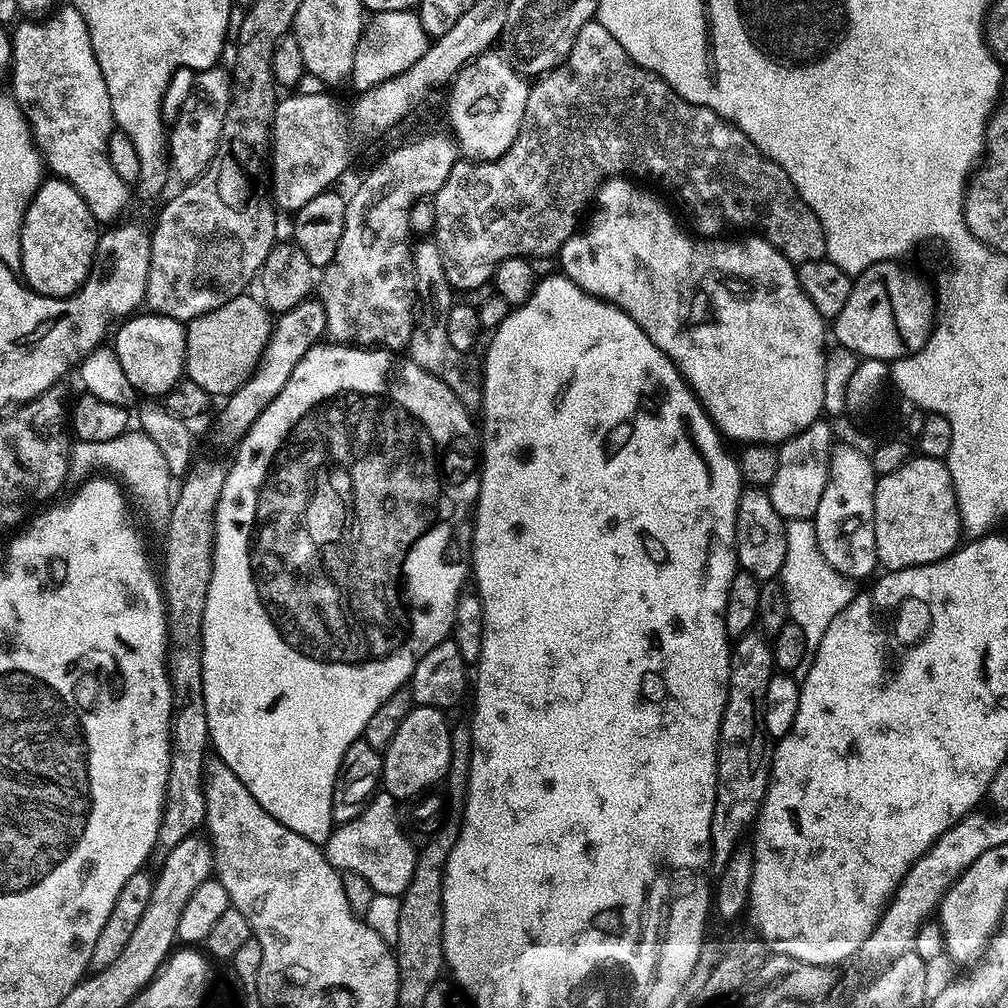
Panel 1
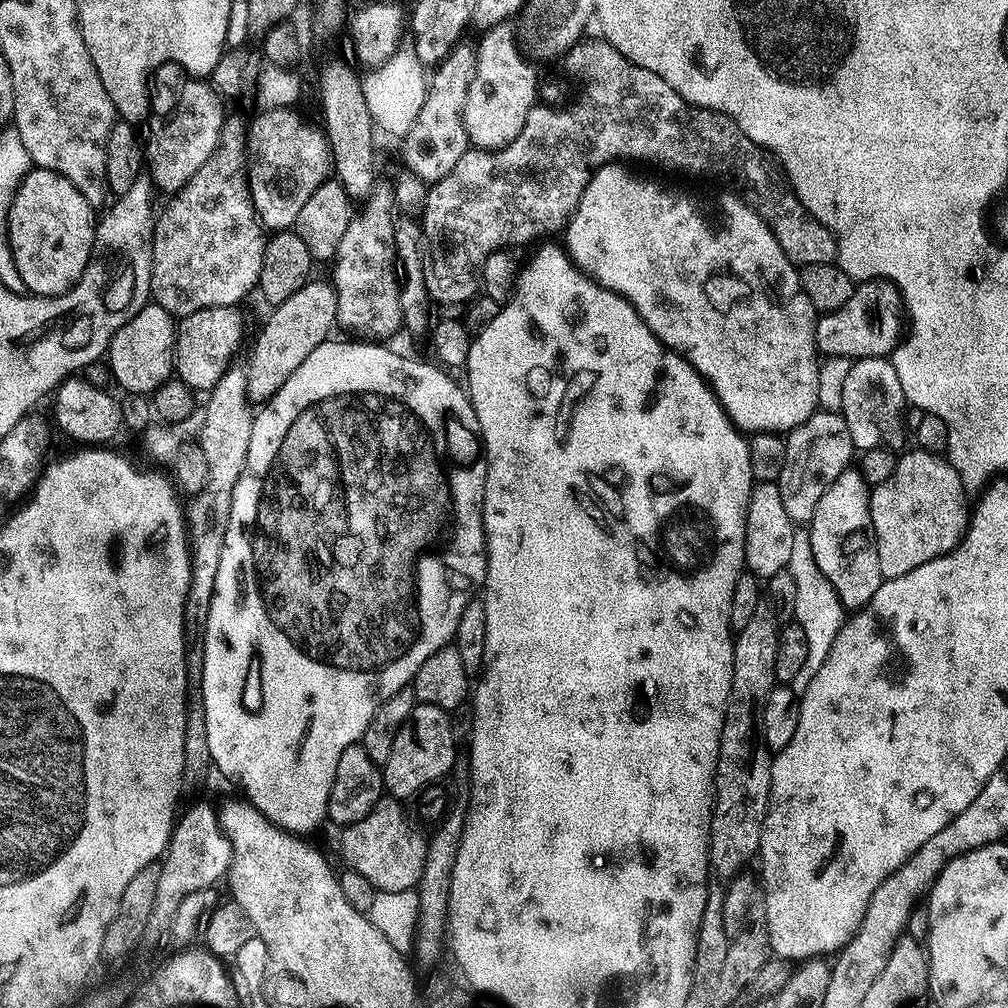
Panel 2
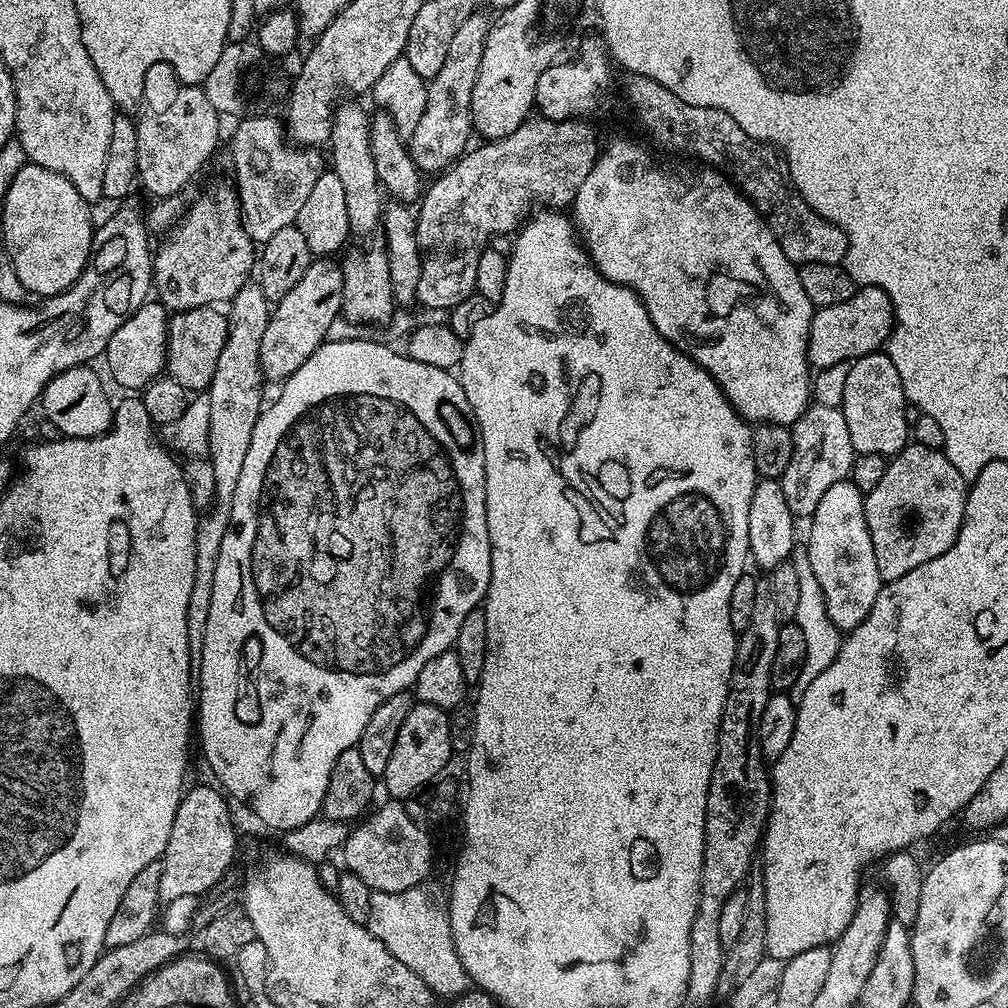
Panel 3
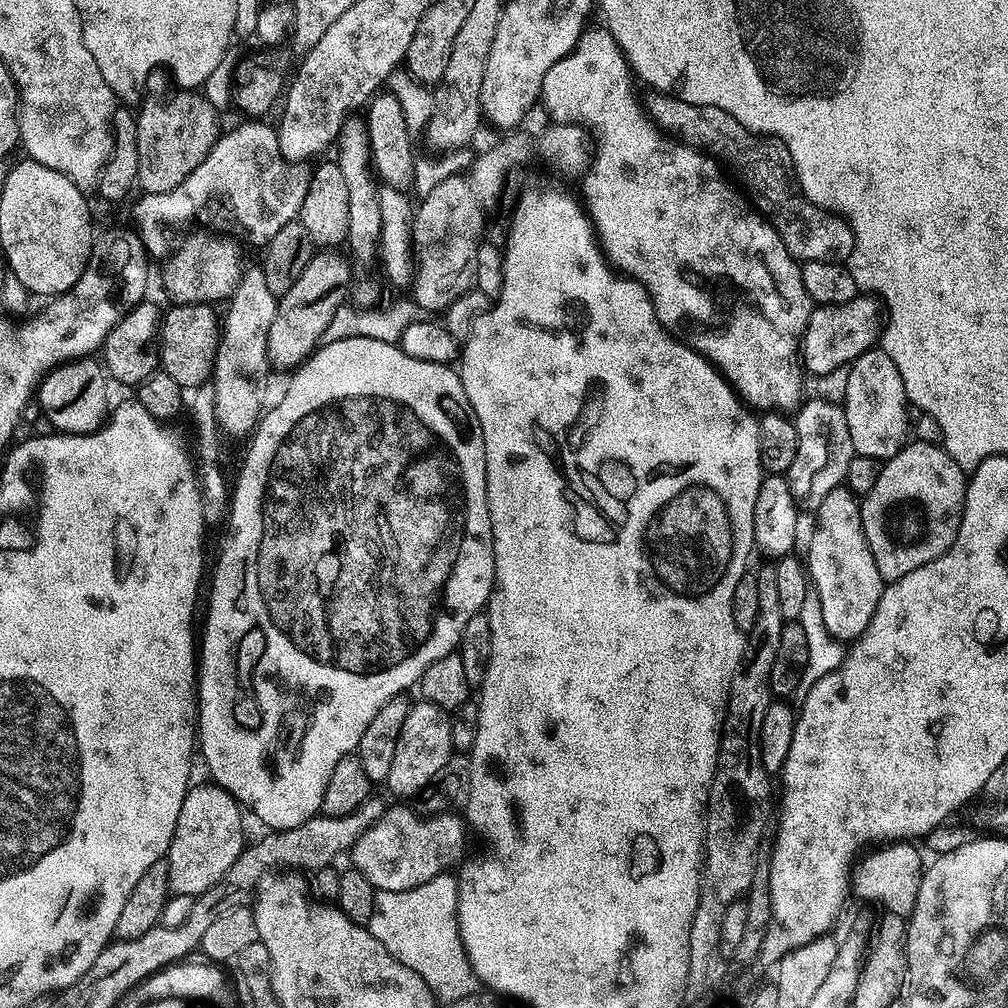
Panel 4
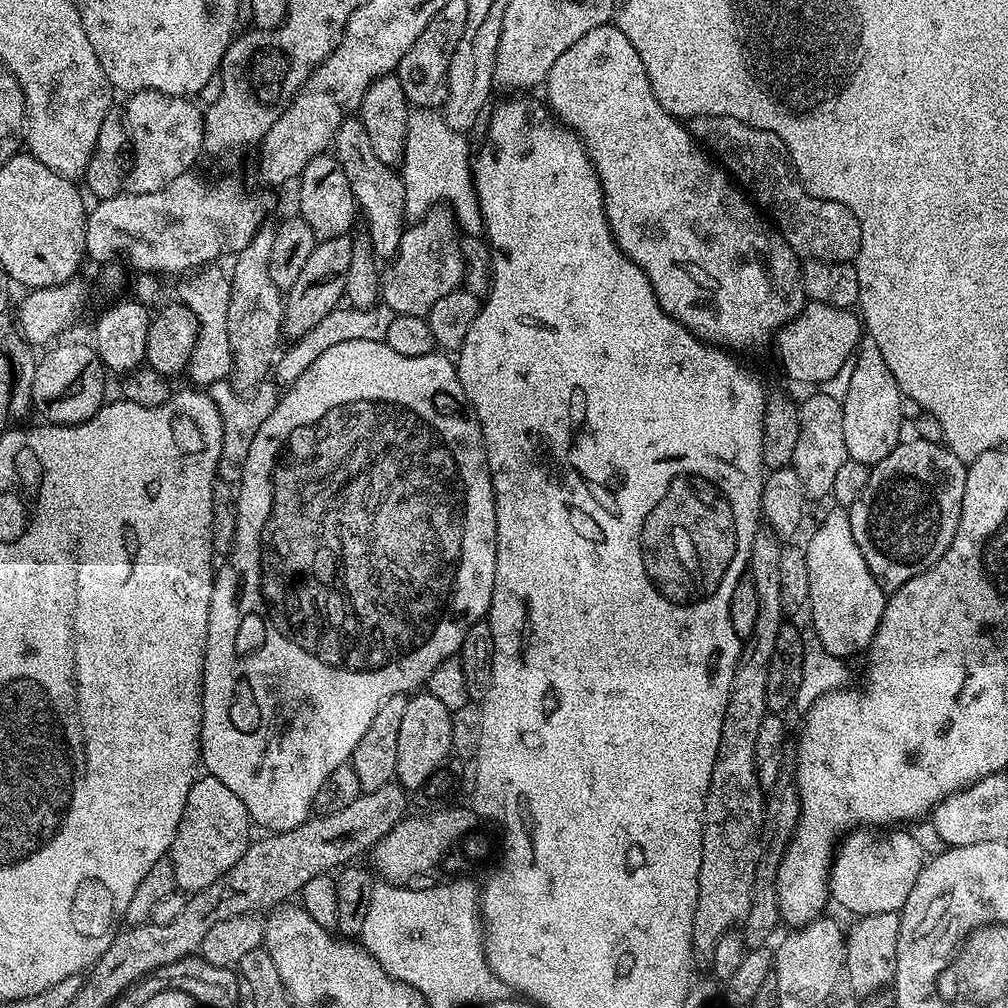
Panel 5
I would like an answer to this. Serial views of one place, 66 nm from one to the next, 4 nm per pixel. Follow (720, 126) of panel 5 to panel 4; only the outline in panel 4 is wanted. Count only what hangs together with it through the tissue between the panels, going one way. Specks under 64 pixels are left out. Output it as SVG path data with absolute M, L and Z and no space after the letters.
M663 94L653 97L652 101L647 101L646 108L656 124L669 136L711 156L727 171L729 168L736 175L735 183L779 234L786 250L790 250L797 262L844 262L852 255L854 234L851 223L845 217L837 216L835 211L819 208L805 198L796 182L790 150L786 150L781 140L750 131L738 122L738 118L730 118L726 110L718 110L718 106L698 106Z

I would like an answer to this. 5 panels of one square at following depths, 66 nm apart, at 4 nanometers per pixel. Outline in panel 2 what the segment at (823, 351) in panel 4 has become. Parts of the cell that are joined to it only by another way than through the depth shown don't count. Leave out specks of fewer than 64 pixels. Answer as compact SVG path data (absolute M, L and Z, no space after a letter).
M883 278L857 283L846 306L825 312L816 322L816 347L825 357L850 356L857 360L867 356L885 356L896 349L902 339L902 299L895 284Z

